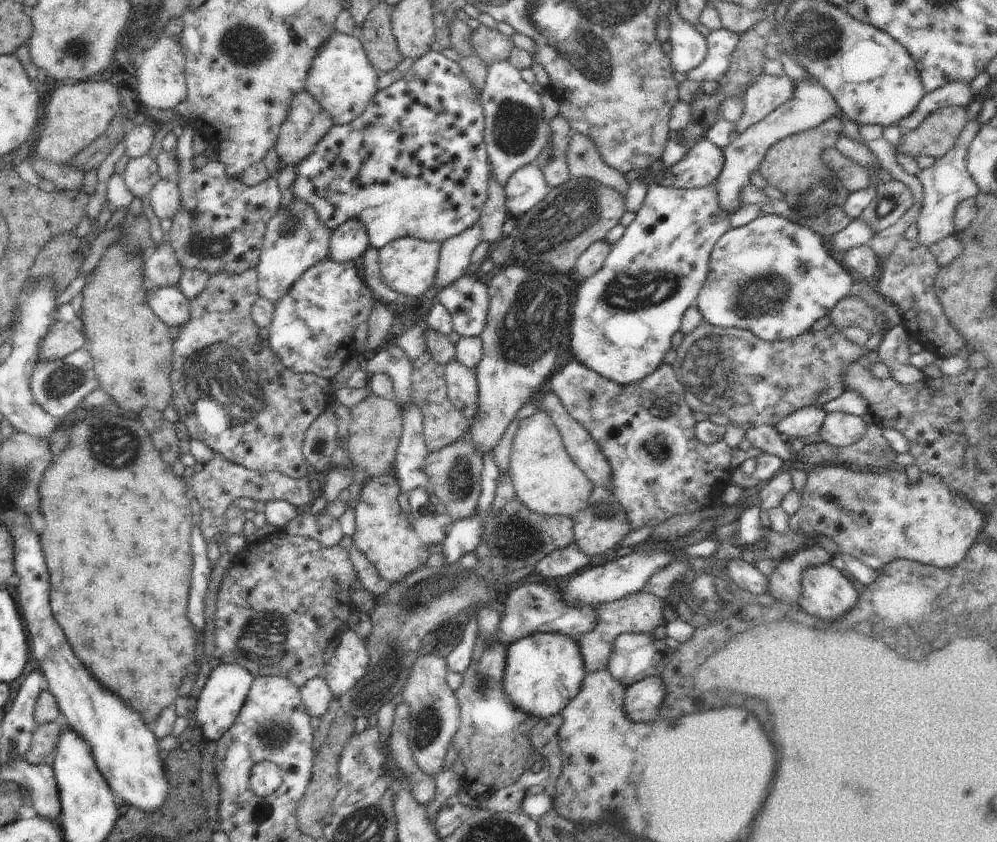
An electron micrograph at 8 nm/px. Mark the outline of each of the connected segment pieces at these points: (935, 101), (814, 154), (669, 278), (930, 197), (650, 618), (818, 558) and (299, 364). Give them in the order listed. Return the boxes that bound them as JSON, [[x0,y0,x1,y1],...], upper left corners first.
[[898,80,975,134],[759,115,842,210],[566,181,731,384],[916,118,980,247],[577,589,666,674],[768,545,831,604],[268,260,377,380]]

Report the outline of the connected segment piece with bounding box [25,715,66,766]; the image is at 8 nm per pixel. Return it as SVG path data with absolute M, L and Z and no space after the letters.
M61 715L53 722L38 725L34 730L30 749L26 752L25 760L33 766L45 764L46 758L52 754L57 746L61 729L66 725L65 718Z

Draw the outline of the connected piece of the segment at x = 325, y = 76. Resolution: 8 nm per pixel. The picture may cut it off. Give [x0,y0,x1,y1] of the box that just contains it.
[305,31,379,125]

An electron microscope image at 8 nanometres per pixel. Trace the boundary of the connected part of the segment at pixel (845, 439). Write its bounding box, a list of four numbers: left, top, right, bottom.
[817,412,868,447]

